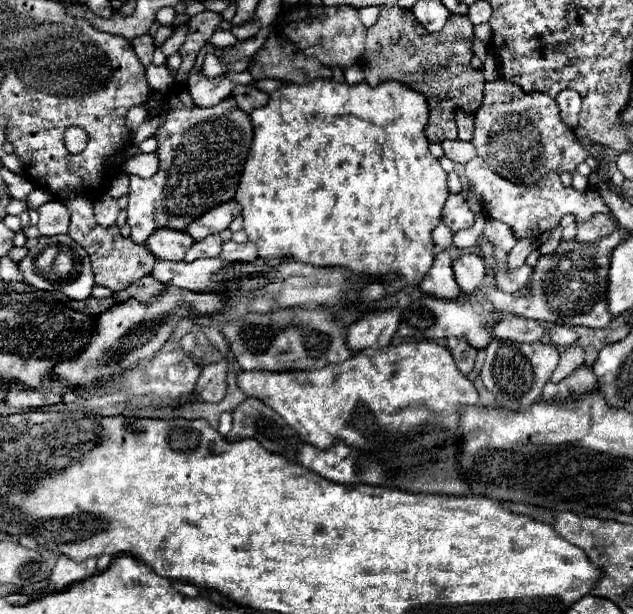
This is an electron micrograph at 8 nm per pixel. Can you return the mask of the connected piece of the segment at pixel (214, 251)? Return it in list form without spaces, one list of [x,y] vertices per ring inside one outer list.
[[[206,236],[200,242],[194,242],[192,248],[186,254],[186,262],[194,262],[198,258],[218,258],[222,250],[222,240],[220,236]]]

